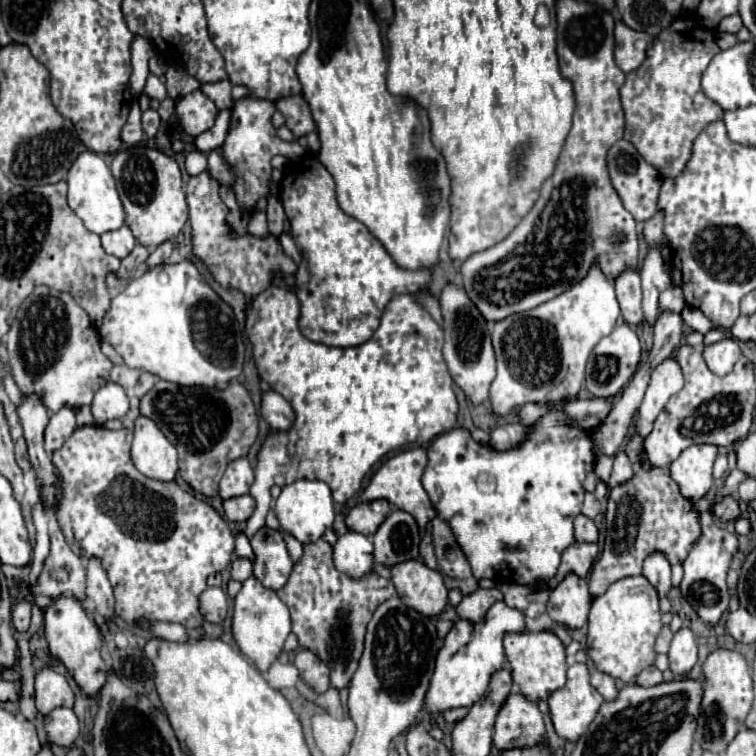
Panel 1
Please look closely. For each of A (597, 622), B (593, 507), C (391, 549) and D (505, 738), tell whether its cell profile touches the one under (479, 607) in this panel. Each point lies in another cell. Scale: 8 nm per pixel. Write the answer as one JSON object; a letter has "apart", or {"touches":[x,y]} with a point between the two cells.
{"A":"apart","B":"apart","C":"apart","D":"apart"}

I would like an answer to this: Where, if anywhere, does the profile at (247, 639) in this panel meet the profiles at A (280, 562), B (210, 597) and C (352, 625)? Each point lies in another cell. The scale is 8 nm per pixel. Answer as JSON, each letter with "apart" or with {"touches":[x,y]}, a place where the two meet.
{"A":{"touches":[263,584]},"B":{"touches":[230,608]},"C":{"touches":[287,609]}}

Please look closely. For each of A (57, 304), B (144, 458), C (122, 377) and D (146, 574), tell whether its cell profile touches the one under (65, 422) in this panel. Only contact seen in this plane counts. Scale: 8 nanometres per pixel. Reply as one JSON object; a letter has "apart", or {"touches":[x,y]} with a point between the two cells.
{"A":{"touches":[63,408]},"B":"apart","C":"apart","D":{"touches":[66,441]}}

